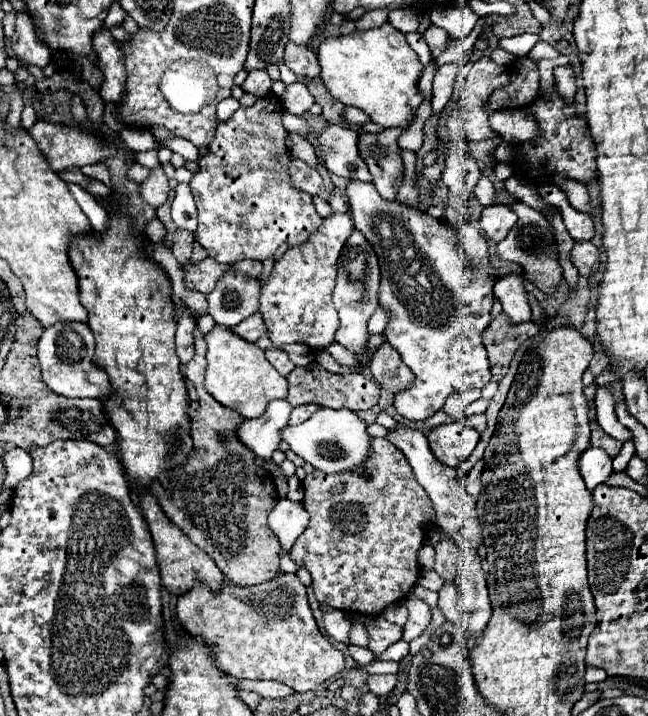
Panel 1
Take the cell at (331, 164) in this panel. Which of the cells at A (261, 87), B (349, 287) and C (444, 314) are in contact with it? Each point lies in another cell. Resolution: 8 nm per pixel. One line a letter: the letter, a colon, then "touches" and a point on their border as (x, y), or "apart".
A: apart
B: apart
C: touches (360, 179)

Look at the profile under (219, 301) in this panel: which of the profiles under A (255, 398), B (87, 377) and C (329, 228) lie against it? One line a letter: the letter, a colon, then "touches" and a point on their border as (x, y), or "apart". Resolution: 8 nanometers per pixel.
A: touches (224, 325)
B: apart
C: touches (259, 298)

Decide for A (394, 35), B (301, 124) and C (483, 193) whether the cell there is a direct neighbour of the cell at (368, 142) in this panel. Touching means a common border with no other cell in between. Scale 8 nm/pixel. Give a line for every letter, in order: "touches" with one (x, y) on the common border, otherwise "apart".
A: touches (395, 126)
B: apart
C: apart

